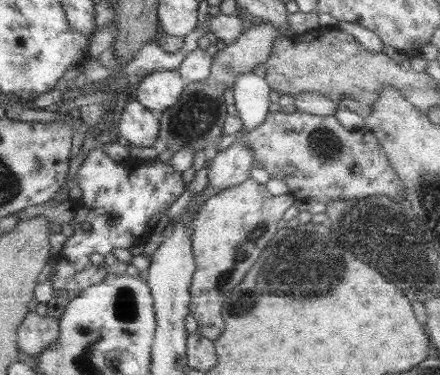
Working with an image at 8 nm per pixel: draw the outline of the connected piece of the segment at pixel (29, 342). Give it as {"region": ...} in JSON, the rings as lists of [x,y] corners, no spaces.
{"region":[[[29,312],[24,322],[18,331],[18,343],[20,349],[32,356],[33,358],[40,357],[40,355],[51,347],[60,338],[60,320],[49,314],[46,316],[38,315],[36,312]]]}

